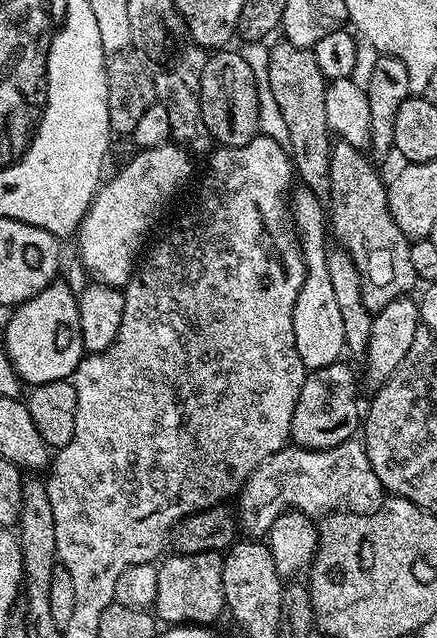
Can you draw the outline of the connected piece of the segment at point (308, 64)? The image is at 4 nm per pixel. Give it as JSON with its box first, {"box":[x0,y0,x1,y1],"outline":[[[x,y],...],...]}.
{"box":[267,42,331,191],"outline":[[[288,42],[280,43],[269,48],[267,83],[271,86],[275,102],[279,102],[283,122],[287,122],[287,151],[296,175],[304,187],[310,188],[311,191],[325,188],[325,156],[331,158],[331,133],[325,109],[327,81],[310,49]]]}

